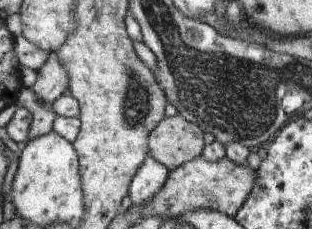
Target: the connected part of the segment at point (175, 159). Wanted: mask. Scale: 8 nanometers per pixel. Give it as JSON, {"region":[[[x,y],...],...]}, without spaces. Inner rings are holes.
{"region":[[[179,113],[165,117],[148,139],[148,154],[164,164],[169,171],[201,157],[204,152],[204,129],[185,120]]]}

